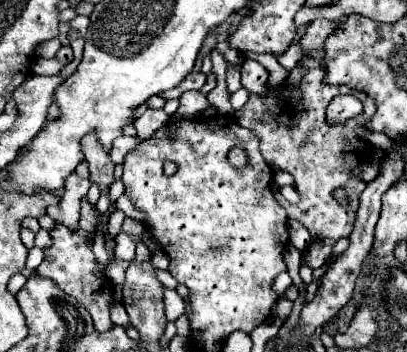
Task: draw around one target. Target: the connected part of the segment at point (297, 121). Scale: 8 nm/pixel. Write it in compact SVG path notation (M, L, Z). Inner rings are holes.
M314 19L308 23L304 35L298 39L298 45L302 47L302 57L308 57L312 61L318 61L316 69L308 69L306 75L298 85L280 83L276 87L270 87L266 95L250 93L248 103L236 111L236 122L242 127L254 131L260 137L260 153L264 155L264 161L272 169L288 171L296 179L296 191L300 195L298 205L294 207L294 213L290 211L290 219L300 221L312 235L312 243L302 255L302 265L314 269L320 269L320 259L328 259L328 253L332 253L332 247L338 239L348 237L352 233L356 211L360 205L360 193L366 189L366 181L360 177L362 165L368 163L372 155L372 145L366 141L360 133L354 129L366 127L376 113L374 101L356 89L348 89L342 85L326 85L324 79L324 41L328 39L328 33L336 33L336 27L342 21L326 21L326 19ZM342 93L354 93L364 105L364 113L360 119L350 119L348 123L338 125L336 129L328 127L324 121L326 105L332 97ZM336 187L344 187L346 195L350 197L350 205L340 207L332 199L332 191Z

